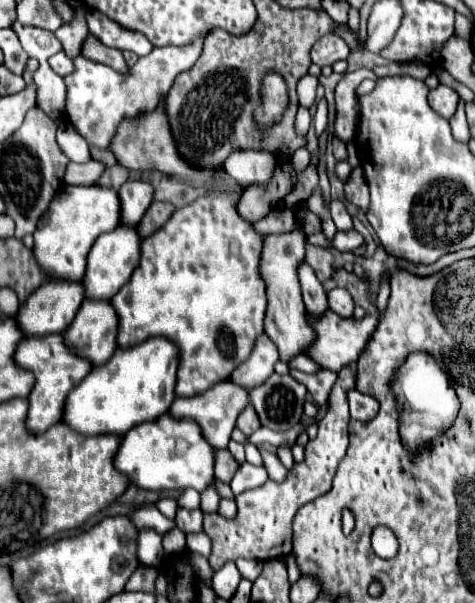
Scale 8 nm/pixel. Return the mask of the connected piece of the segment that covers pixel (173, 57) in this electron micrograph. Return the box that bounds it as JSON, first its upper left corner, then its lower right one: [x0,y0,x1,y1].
[64,40,202,148]

